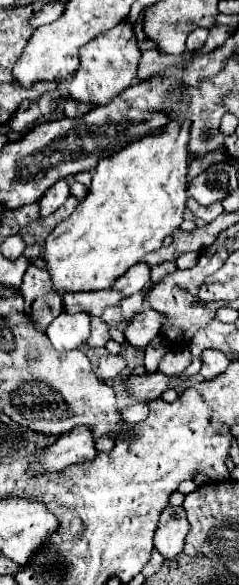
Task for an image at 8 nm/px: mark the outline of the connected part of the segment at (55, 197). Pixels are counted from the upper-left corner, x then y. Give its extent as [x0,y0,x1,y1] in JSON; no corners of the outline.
[40,181,70,217]

